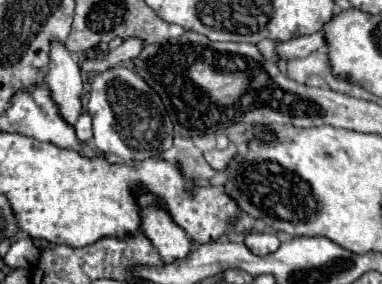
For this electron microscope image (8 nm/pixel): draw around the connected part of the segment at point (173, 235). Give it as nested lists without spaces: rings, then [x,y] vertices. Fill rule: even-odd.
[[[142,194],[138,198],[142,206],[142,230],[160,252],[164,264],[172,264],[178,258],[186,258],[190,254],[190,238],[186,232],[168,216],[156,196]]]

